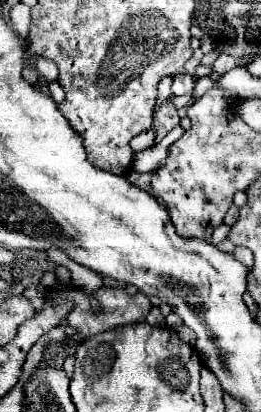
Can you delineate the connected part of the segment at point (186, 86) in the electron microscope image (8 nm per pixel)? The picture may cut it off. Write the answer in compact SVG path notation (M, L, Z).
M175 75L171 91L173 91L173 95L189 95L193 91L193 85L195 85L195 77L191 77L191 75Z

